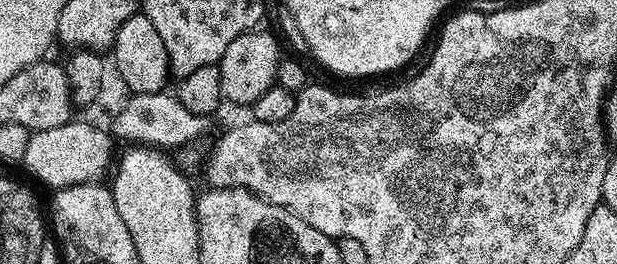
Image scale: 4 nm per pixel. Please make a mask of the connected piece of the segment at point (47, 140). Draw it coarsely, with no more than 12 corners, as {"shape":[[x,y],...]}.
{"shape":[[77,121],[31,134],[21,166],[61,189],[105,180],[116,143]]}

